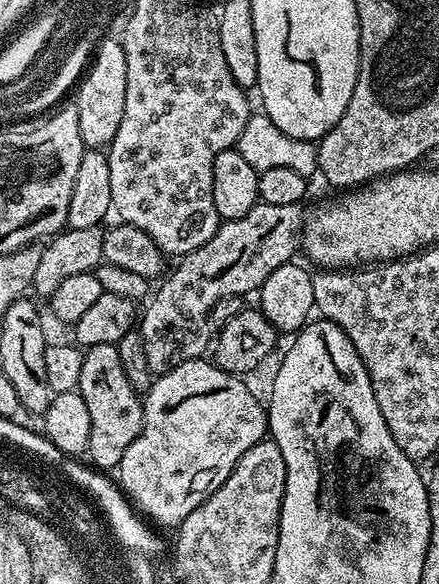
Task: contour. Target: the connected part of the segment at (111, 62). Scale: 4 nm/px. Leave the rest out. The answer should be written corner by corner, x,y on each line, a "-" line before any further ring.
105,36
97,45
75,93
78,128
82,130
85,149
107,150
114,135
118,135
118,127
122,123
122,110
126,104
126,51
115,36

